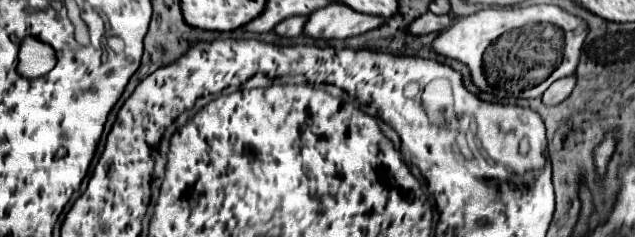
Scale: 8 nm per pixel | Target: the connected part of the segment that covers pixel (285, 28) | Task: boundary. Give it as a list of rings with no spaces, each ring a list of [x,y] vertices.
[[[288,17],[286,21],[278,23],[274,31],[282,37],[298,37],[302,35],[302,25],[306,25],[306,17]]]

